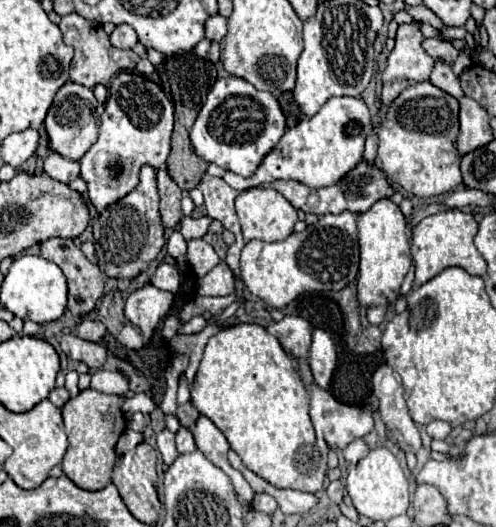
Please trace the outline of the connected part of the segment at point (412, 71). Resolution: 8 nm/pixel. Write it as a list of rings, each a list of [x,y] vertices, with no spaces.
[[[412,20],[410,24],[400,24],[396,34],[396,46],[388,56],[388,64],[382,72],[382,94],[380,112],[384,114],[392,100],[410,84],[426,82],[434,68],[434,60],[424,52],[424,36],[420,32],[422,22]]]

